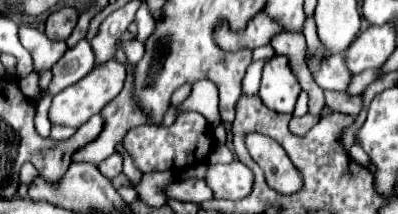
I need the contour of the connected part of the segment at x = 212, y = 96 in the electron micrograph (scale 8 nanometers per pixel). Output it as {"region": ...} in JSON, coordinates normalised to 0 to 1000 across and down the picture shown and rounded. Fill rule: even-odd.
{"region":[[[505,374],[500,393],[485,393],[480,439],[470,449],[470,467],[460,467],[445,505],[425,505],[425,523],[415,523],[415,561],[399,589],[430,589],[435,561],[445,551],[445,533],[455,523],[475,523],[490,514],[500,533],[510,533],[520,551],[520,579],[530,598],[545,598],[555,579],[550,551],[550,449],[545,449],[545,402],[525,374]]]}

